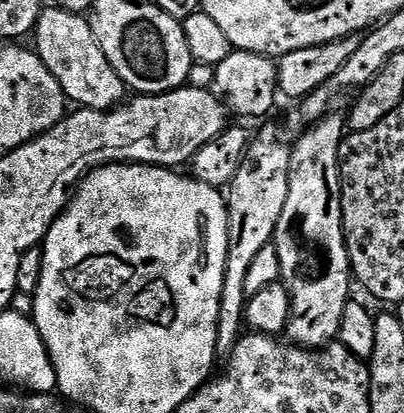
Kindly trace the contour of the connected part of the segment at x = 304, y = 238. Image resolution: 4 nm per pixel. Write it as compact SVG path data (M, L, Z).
M328 110L322 119L310 124L304 130L307 132L290 148L288 196L273 238L279 262L279 277L291 294L291 316L285 335L294 346L308 349L329 347L338 340L341 313L345 313L345 305L352 298L353 268L343 236L343 186L339 176L339 150L345 138L345 115L335 110Z

